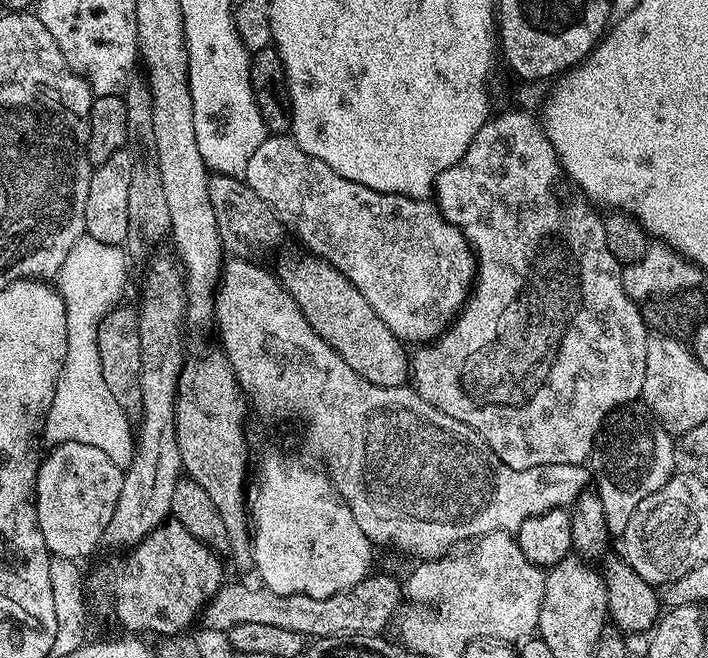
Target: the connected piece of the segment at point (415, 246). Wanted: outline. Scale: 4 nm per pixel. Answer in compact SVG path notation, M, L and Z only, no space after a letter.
M272 134L262 142L262 146L258 146L258 150L254 150L254 155L250 157L250 162L246 166L243 179L247 184L257 192L259 197L264 198L270 204L280 218L281 223L289 233L292 232L298 236L302 243L305 244L307 251L311 255L320 257L326 263L332 264L345 275L362 292L362 295L370 306L374 308L379 318L393 331L393 333L403 342L409 340L420 340L416 342L431 342L437 336L441 336L448 328L448 325L456 319L459 311L468 301L469 292L473 291L476 282L476 254L468 239L462 234L460 228L455 228L451 222L444 219L439 208L431 199L415 200L409 196L399 196L393 192L379 192L370 186L362 186L358 182L350 182L350 178L342 178L342 174L338 174L338 170L330 170L330 166L326 166L326 162L322 162L318 158L314 158L310 154L306 154L296 141L288 134Z

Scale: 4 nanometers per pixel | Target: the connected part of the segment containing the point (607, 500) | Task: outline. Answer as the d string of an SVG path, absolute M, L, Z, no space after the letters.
M643 402L623 404L608 413L592 443L590 476L596 497L602 504L609 533L620 533L626 522L630 522L630 514L634 514L638 502L642 502L642 498L650 498L650 494L657 492L677 471L676 452L678 456L673 433L667 432L656 421Z

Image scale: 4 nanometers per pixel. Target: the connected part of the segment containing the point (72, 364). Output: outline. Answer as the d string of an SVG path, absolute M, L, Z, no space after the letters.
M87 234L80 237L78 242L66 254L66 262L62 262L60 275L55 277L54 284L60 293L62 302L66 306L66 334L68 345L66 346L66 362L60 371L58 386L54 394L54 402L50 402L48 416L44 420L43 439L49 440L49 445L55 446L66 442L82 442L86 446L94 446L110 458L121 470L127 469L132 461L134 451L134 424L122 409L118 402L114 402L110 390L106 387L106 378L102 378L102 358L98 358L98 326L110 314L112 308L121 303L124 296L124 287L128 284L128 266L130 260L127 255L100 256L100 252L108 252L110 245L106 242L98 242L98 238Z

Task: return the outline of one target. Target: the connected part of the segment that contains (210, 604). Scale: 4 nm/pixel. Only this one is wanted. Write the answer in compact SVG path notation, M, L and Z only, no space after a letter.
M369 575L367 580L358 582L358 586L348 588L338 594L330 594L330 598L310 598L306 594L274 594L274 590L263 586L251 588L248 584L231 584L225 582L212 595L204 606L202 621L212 632L226 634L241 622L259 622L261 626L279 626L286 630L294 630L294 634L302 634L305 638L321 640L335 636L378 636L385 630L387 624L393 623L394 617L400 611L402 603L402 584L398 579L391 580L388 576Z

